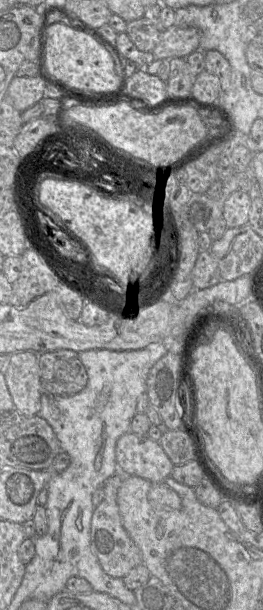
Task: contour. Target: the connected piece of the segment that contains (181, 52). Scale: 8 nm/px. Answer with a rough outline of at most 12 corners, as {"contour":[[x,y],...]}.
{"contour":[[196,28],[161,31],[152,54],[158,60],[186,58],[199,49]]}

